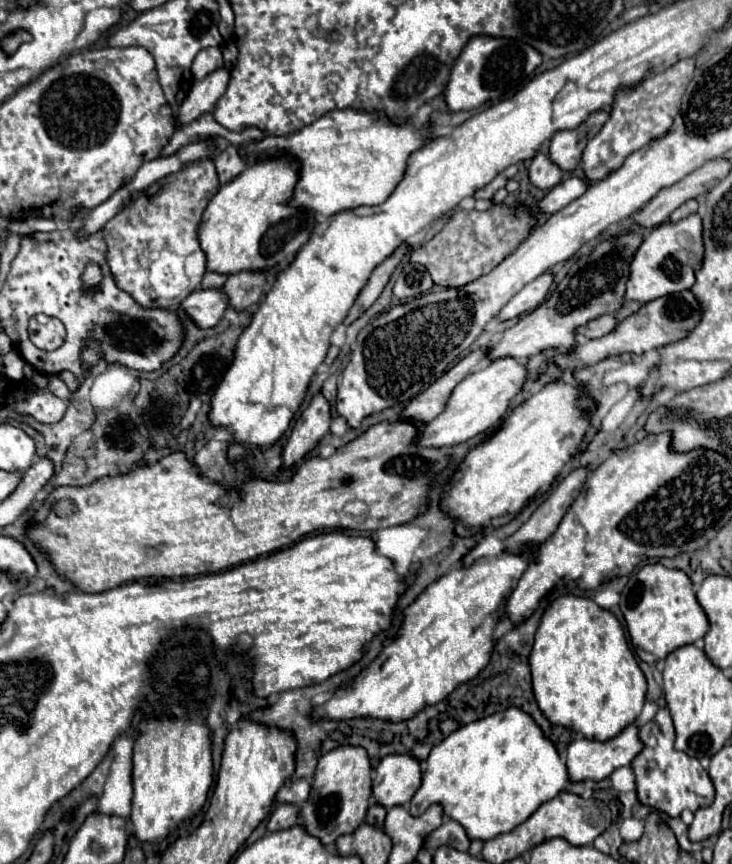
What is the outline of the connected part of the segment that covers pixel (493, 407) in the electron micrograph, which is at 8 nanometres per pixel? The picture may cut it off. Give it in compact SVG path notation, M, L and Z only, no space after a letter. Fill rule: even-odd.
M496 360L494 364L488 364L468 374L448 396L442 414L438 414L424 426L424 432L416 444L428 448L456 446L460 442L474 438L476 434L482 434L498 426L508 412L510 400L522 390L524 378L526 378L526 366L520 360Z

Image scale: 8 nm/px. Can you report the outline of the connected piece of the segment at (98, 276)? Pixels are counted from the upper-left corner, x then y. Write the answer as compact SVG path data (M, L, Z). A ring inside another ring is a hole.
M88 262L82 274L82 288L92 292L94 288L98 288L102 284L102 270L96 262Z

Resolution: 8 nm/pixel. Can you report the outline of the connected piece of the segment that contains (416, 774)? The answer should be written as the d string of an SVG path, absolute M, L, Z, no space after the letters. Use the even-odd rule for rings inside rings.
M386 756L376 768L372 796L384 808L404 806L420 788L420 764L412 756Z

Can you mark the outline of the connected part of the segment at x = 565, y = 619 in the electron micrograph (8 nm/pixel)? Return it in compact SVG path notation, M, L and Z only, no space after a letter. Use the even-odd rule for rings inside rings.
M560 596L552 602L536 630L536 640L528 661L532 670L534 696L542 714L552 724L582 732L588 740L606 742L614 738L640 716L646 702L646 678L628 648L620 622L612 612L596 606L590 598Z

